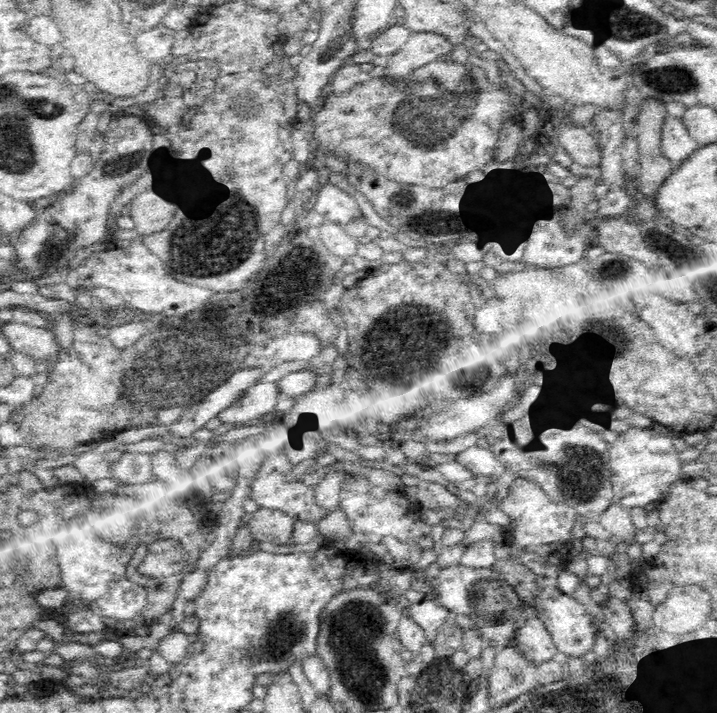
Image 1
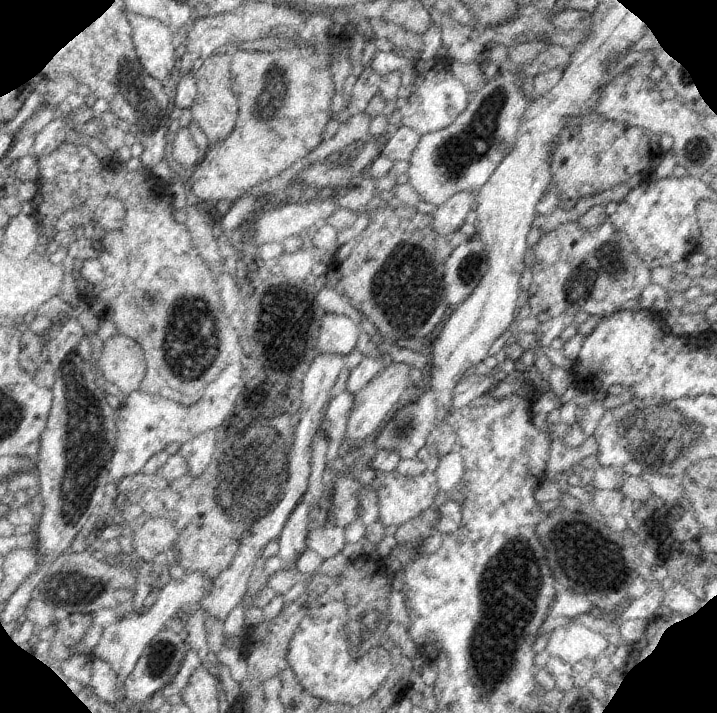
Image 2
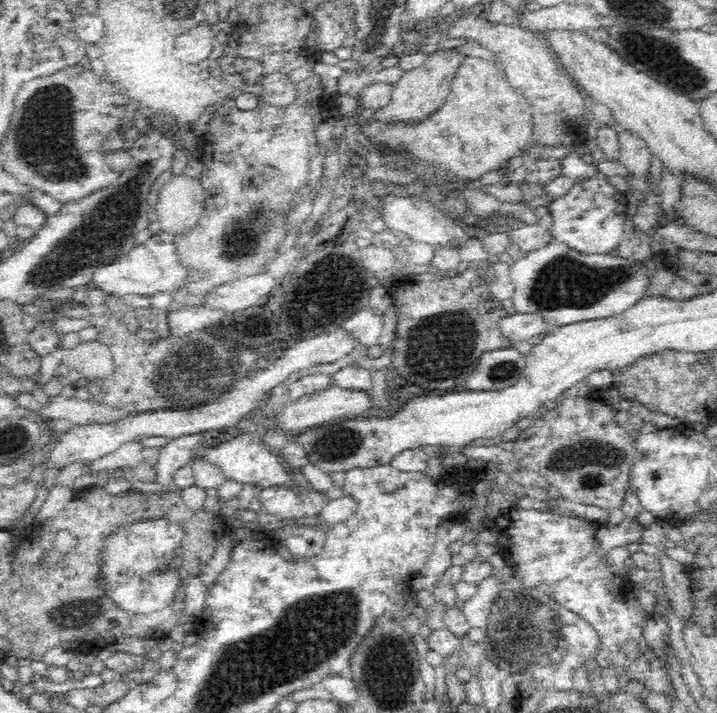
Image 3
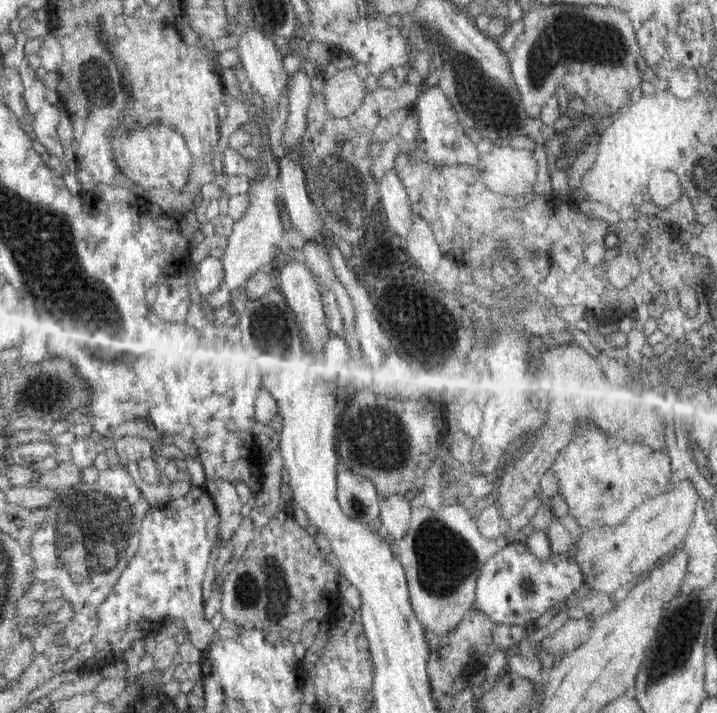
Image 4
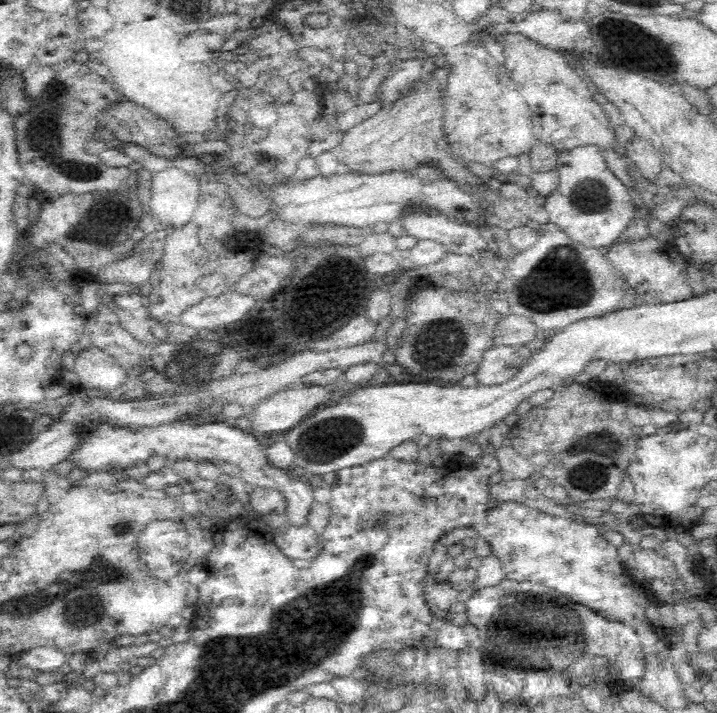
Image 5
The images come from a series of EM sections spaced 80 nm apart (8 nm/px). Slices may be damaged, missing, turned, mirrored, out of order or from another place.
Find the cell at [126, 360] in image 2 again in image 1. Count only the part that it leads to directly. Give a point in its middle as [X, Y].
[153, 211]

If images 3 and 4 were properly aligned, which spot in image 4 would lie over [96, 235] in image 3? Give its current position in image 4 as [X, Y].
[477, 91]

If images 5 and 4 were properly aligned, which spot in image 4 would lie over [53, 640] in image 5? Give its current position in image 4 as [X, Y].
[64, 56]

